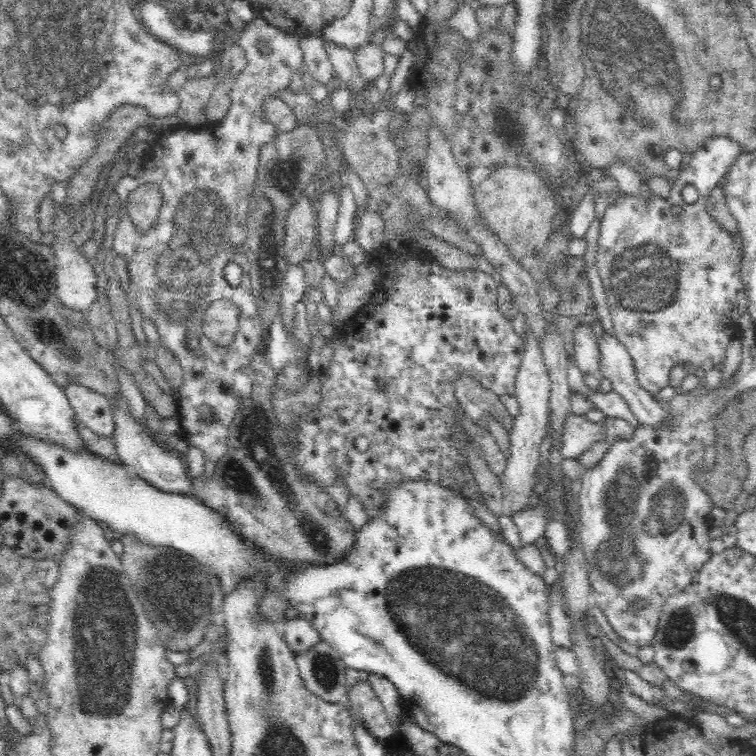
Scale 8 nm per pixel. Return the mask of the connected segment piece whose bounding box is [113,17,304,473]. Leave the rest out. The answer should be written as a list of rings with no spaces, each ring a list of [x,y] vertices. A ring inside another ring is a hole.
[[[263,17],[253,20],[244,31],[236,34],[234,40],[244,51],[247,63],[244,70],[237,75],[235,84],[232,84],[230,94],[227,94],[229,105],[227,111],[224,111],[223,116],[218,120],[218,124],[214,128],[200,130],[200,132],[193,131],[190,127],[180,128],[166,138],[157,137],[155,139],[154,168],[151,171],[151,176],[148,170],[145,171],[143,180],[147,184],[155,186],[159,192],[161,205],[157,217],[142,229],[132,219],[132,215],[128,211],[130,192],[139,186],[136,186],[134,182],[124,182],[124,178],[122,178],[115,190],[116,198],[122,201],[122,208],[120,222],[113,238],[113,253],[118,258],[122,258],[129,274],[129,284],[125,290],[127,303],[131,310],[143,311],[140,316],[143,322],[147,319],[151,320],[158,333],[157,344],[164,351],[172,353],[172,357],[180,365],[182,398],[179,399],[180,415],[178,419],[181,421],[181,432],[188,439],[190,445],[196,446],[204,452],[205,467],[208,473],[211,473],[215,462],[227,452],[226,438],[236,409],[253,394],[256,379],[253,361],[260,353],[260,347],[263,346],[262,327],[259,325],[251,295],[249,275],[251,262],[245,255],[244,248],[247,235],[247,214],[257,175],[257,148],[261,144],[273,142],[280,133],[278,125],[266,115],[266,102],[272,96],[280,97],[282,92],[286,92],[286,89],[290,88],[292,74],[304,62],[299,35],[274,26]],[[228,262],[236,262],[244,270],[241,282],[236,287],[229,285],[222,274]],[[216,300],[227,300],[237,312],[238,326],[235,338],[232,345],[226,348],[212,346],[203,334],[206,312],[212,306],[212,302],[216,302]],[[202,404],[206,404],[214,410],[216,417],[218,417],[216,422],[207,425],[200,420],[197,411]]]

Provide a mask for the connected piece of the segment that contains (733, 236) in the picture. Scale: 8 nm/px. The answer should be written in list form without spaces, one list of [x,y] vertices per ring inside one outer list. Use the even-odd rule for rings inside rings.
[[[710,135],[692,153],[689,164],[684,165],[671,180],[668,198],[652,194],[650,198],[619,194],[608,202],[599,230],[595,265],[603,281],[609,312],[613,319],[614,334],[631,355],[638,387],[654,398],[669,386],[672,368],[693,364],[701,369],[711,369],[725,360],[730,339],[740,329],[740,316],[748,314],[750,297],[742,281],[742,256],[744,245],[740,231],[730,232],[713,224],[705,209],[705,200],[721,183],[740,158],[748,150],[734,138]],[[696,187],[696,202],[684,200],[684,188]],[[672,206],[681,206],[679,217],[672,214]]]

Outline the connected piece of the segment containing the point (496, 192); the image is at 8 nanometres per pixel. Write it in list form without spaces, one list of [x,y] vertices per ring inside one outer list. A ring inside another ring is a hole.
[[[500,165],[491,170],[482,182],[471,186],[471,204],[473,204],[473,210],[475,210],[475,214],[477,214],[477,218],[486,232],[501,240],[508,254],[523,269],[526,260],[538,256],[546,248],[549,236],[553,231],[551,222],[552,216],[557,211],[558,196],[554,196],[549,188],[546,188],[534,170],[524,170],[523,166]]]

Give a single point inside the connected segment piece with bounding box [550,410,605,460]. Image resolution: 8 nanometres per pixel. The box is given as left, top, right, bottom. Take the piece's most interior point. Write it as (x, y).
(577, 433)

